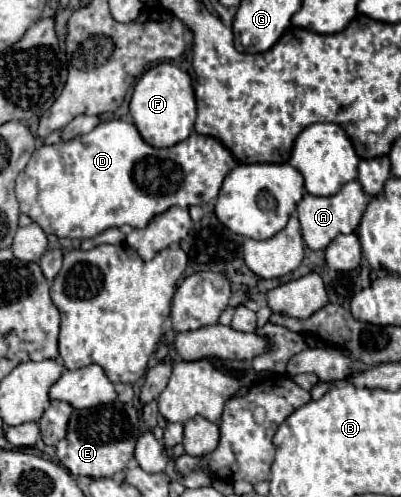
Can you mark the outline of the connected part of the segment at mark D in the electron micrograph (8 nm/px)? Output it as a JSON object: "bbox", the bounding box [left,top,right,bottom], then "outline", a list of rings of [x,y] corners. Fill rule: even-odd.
{"bbox":[16,120,236,240],"outline":[[[108,120],[74,140],[36,148],[28,166],[16,180],[16,196],[20,210],[40,224],[46,234],[84,240],[94,238],[106,228],[120,228],[124,224],[132,228],[146,228],[154,216],[166,212],[170,206],[190,208],[204,204],[218,196],[222,180],[234,166],[236,160],[232,152],[216,138],[192,132],[188,140],[182,140],[172,148],[152,148],[142,140],[134,124],[124,120]]]}

